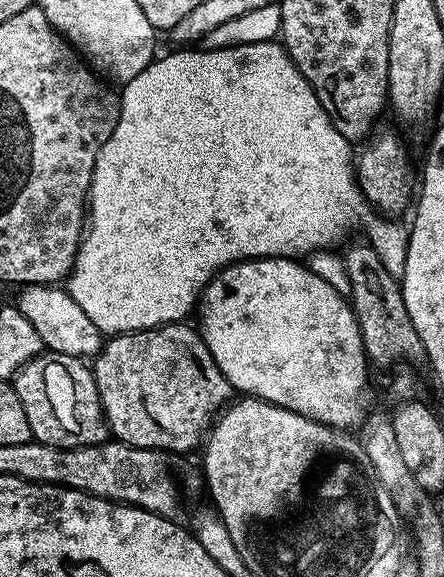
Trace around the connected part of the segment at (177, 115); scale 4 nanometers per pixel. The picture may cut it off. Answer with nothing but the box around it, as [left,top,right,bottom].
[68,40,372,335]

